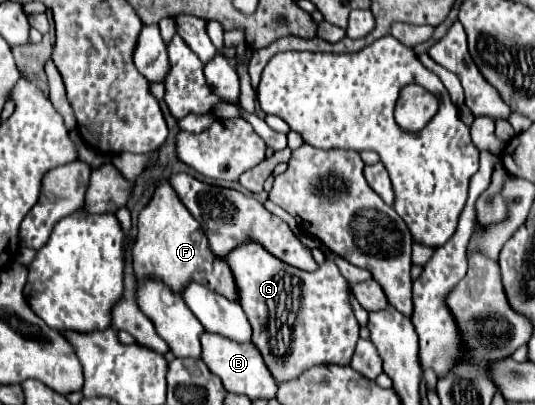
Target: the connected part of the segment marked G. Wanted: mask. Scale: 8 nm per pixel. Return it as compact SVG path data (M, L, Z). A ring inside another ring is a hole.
M246 241L238 245L238 249L232 249L228 255L230 269L234 273L234 279L238 281L238 295L240 305L252 325L252 343L260 349L270 373L278 383L284 383L286 379L298 377L302 371L316 363L338 363L348 365L350 357L354 353L356 341L358 341L358 321L350 309L348 303L348 281L340 275L334 261L326 259L322 267L318 267L314 273L296 269L292 265L284 265L278 261L272 253L266 253L258 241ZM284 331L290 333L290 343L284 349Z

